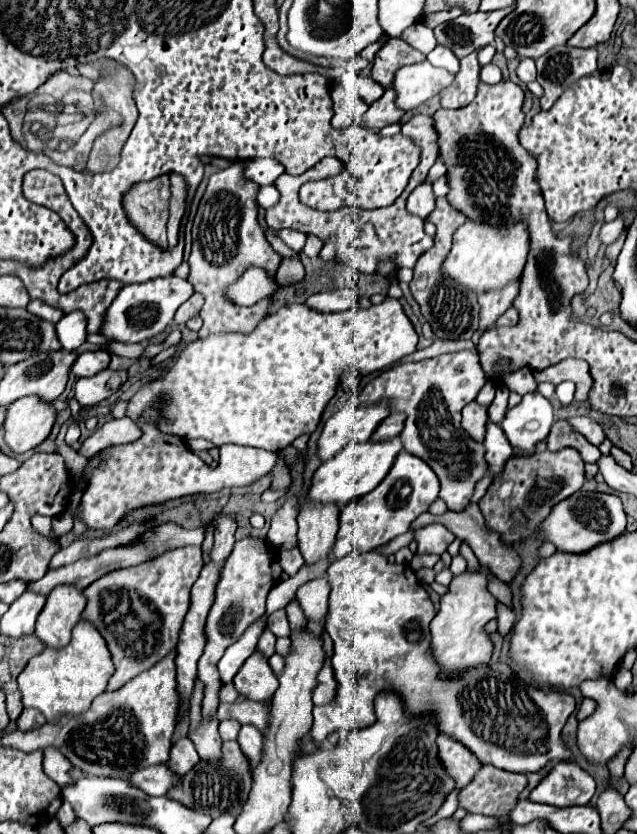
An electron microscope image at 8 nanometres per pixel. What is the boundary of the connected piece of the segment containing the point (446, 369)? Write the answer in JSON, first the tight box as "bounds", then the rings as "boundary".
{"bounds":[358,351,488,511],"boundary":[[[470,351],[444,353],[418,363],[404,363],[386,369],[358,393],[358,405],[370,407],[386,401],[390,413],[404,413],[406,425],[400,433],[404,449],[424,459],[440,479],[440,497],[448,509],[462,511],[474,493],[476,481],[486,471],[484,445],[476,443],[460,427],[460,411],[464,405],[476,399],[482,385],[488,381],[480,361]]]}

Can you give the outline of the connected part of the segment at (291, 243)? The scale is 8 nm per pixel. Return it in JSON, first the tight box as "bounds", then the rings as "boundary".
{"bounds":[270,229,306,251],"boundary":[[[270,229],[276,237],[280,237],[290,249],[294,249],[294,251],[302,251],[302,247],[304,247],[304,241],[306,241],[306,235],[304,233],[298,233],[298,231],[294,231],[294,229]]]}

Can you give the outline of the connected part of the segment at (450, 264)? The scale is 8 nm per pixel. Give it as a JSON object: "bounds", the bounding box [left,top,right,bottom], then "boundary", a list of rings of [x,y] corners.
{"bounds":[442,221,528,295],"boundary":[[[466,221],[454,233],[454,245],[442,263],[442,275],[456,279],[460,285],[470,287],[478,295],[484,291],[506,287],[516,281],[524,269],[528,255],[528,231],[526,225],[518,223],[514,227],[492,227],[486,223]]]}

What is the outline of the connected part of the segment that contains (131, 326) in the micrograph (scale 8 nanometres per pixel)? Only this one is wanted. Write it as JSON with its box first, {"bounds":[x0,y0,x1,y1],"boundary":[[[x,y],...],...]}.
{"bounds":[100,277,194,343],"boundary":[[[158,277],[150,279],[146,283],[126,285],[118,291],[116,299],[108,307],[108,313],[104,313],[104,327],[100,327],[100,335],[108,339],[116,339],[120,343],[140,343],[156,337],[162,333],[174,319],[176,309],[194,293],[192,285],[184,279],[172,277]]]}

